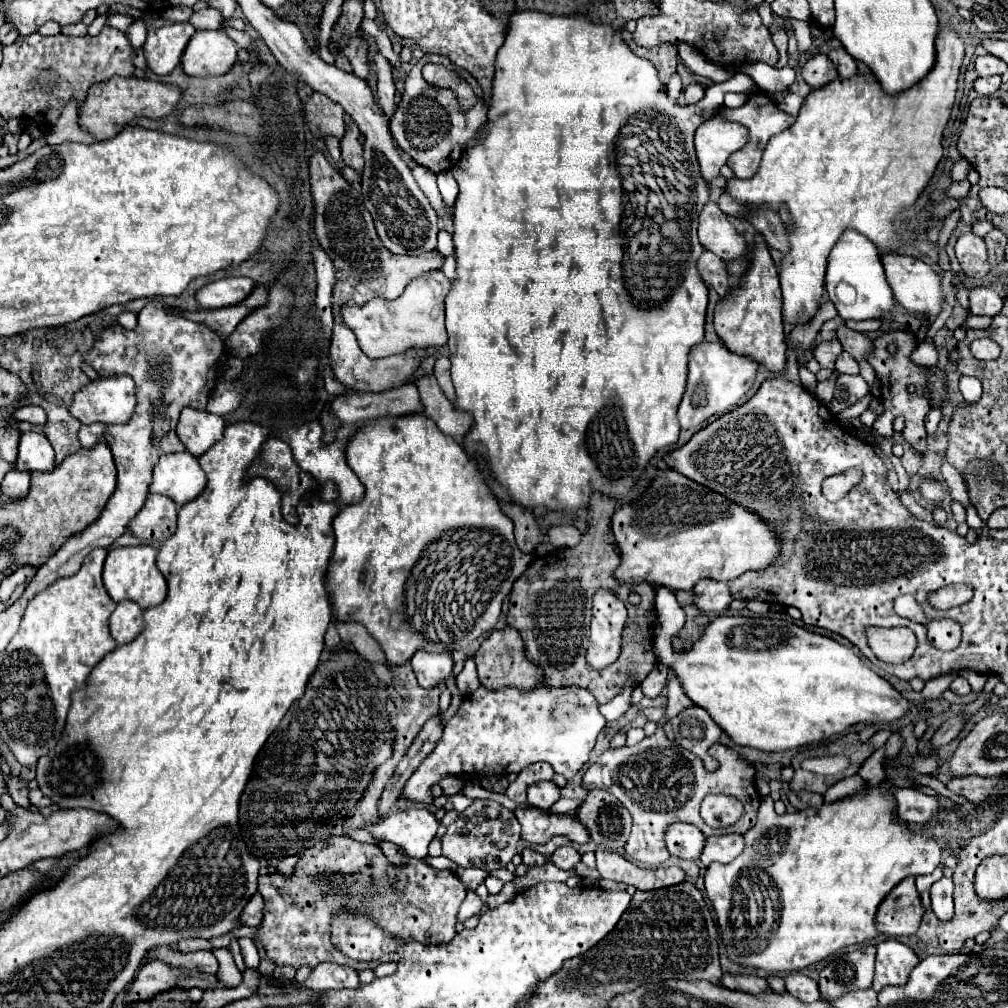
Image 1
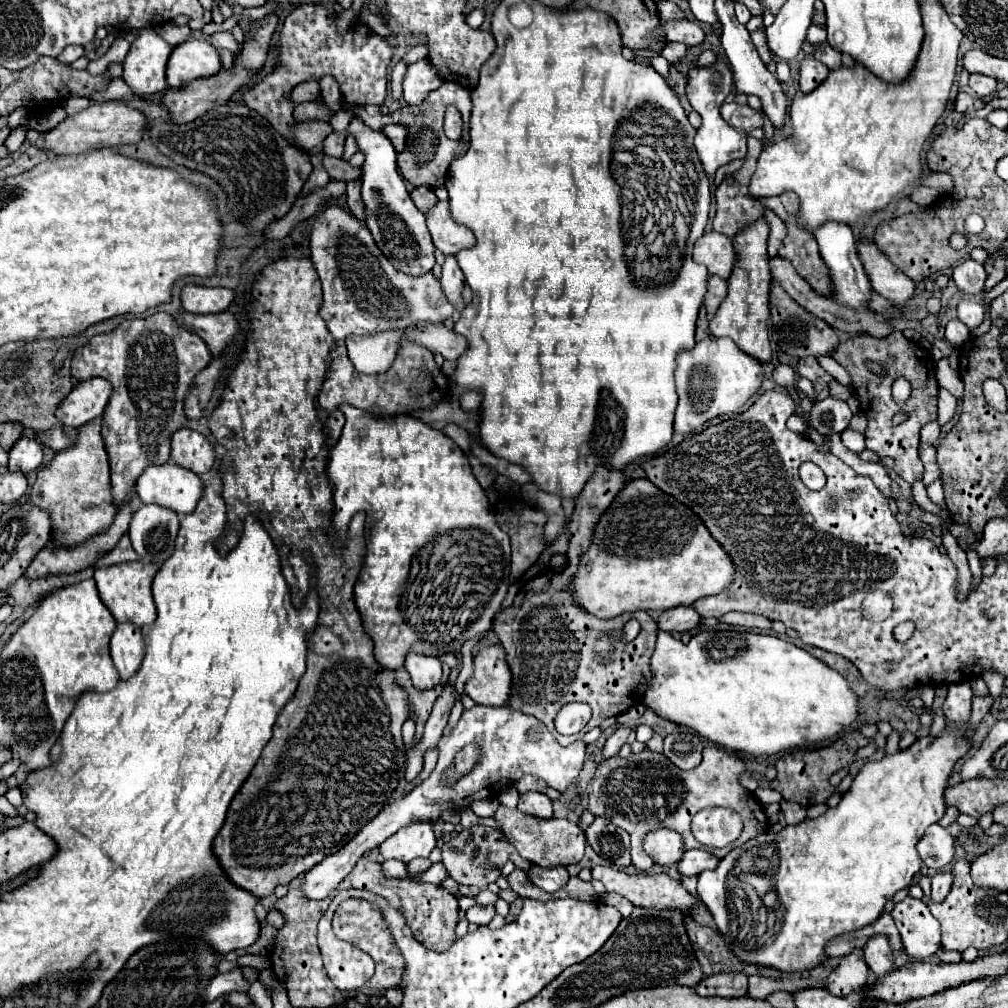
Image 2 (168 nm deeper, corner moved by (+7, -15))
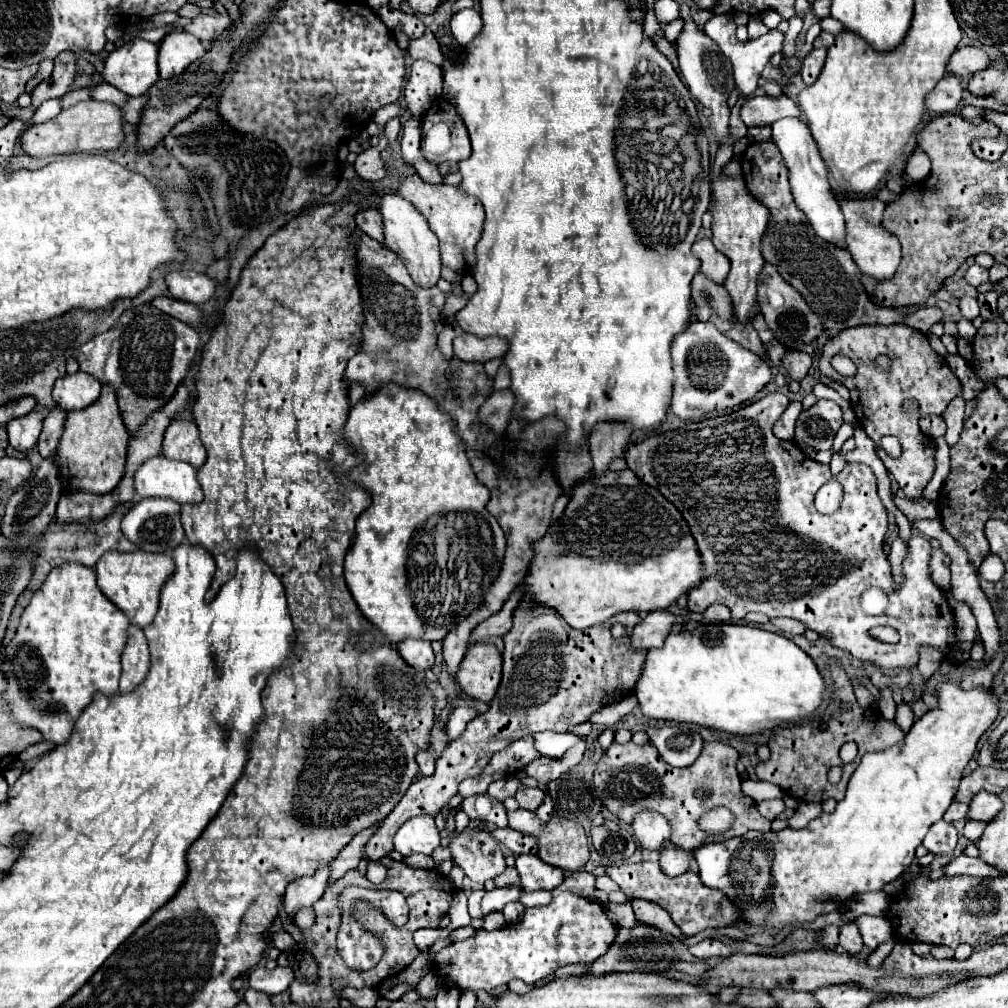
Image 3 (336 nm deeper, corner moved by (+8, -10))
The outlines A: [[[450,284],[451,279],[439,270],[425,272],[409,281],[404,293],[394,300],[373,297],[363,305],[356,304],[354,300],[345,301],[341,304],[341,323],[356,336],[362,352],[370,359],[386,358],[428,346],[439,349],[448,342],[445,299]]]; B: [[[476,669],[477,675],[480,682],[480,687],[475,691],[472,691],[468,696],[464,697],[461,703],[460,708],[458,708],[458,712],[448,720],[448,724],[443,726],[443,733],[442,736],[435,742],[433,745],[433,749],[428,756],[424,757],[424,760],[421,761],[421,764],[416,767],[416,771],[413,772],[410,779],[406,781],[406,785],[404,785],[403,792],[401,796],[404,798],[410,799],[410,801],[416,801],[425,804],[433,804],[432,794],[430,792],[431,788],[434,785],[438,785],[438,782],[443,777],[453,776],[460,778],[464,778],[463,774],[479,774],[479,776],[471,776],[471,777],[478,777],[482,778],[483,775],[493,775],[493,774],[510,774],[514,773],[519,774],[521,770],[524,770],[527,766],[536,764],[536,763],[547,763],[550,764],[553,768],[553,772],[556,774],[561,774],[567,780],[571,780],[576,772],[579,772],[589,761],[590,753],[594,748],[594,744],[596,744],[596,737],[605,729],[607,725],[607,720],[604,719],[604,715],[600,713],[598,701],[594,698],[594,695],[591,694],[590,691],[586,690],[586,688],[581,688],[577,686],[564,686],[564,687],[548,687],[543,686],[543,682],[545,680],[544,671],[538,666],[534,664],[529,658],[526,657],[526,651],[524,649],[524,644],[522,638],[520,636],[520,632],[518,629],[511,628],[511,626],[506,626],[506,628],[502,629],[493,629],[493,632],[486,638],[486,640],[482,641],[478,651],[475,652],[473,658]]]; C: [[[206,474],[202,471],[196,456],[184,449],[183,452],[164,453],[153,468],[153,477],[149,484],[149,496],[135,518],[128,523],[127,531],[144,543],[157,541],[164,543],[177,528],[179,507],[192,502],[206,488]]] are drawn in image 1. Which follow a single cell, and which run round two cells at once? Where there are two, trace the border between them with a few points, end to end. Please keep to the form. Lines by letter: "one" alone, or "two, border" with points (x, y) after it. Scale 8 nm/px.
A: one
B: two, border (480, 685), (492, 689), (506, 686), (529, 689), (540, 684), (542, 685)
C: two, border (149, 493), (166, 495), (178, 507)

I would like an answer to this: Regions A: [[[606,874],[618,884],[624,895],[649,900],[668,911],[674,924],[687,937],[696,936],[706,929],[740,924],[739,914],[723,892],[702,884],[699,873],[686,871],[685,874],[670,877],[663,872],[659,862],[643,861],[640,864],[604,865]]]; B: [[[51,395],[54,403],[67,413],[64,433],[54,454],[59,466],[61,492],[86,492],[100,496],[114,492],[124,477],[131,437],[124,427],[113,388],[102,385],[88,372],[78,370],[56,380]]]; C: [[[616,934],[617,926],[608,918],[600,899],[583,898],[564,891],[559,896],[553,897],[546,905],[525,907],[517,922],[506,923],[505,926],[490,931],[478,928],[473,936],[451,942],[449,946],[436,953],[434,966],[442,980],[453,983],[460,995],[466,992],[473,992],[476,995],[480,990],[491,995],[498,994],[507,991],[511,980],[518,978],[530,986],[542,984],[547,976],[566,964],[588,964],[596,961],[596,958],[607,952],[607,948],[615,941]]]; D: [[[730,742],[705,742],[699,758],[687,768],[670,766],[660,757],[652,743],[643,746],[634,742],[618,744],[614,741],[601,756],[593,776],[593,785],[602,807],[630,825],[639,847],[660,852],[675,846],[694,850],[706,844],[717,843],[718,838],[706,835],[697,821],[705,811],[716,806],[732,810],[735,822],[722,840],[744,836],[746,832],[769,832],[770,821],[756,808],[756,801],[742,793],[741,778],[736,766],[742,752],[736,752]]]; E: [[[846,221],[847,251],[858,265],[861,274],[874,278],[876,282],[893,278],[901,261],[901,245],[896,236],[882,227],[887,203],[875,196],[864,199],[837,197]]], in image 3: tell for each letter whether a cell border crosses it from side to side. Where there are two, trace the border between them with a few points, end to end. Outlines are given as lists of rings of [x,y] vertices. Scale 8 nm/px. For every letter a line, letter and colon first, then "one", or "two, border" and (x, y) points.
A: one
B: two, border (103, 385), (99, 397), (91, 405), (66, 412)
C: one
D: two, border (631, 825), (632, 820), (642, 810), (650, 809), (657, 811), (672, 829), (672, 845)
E: one

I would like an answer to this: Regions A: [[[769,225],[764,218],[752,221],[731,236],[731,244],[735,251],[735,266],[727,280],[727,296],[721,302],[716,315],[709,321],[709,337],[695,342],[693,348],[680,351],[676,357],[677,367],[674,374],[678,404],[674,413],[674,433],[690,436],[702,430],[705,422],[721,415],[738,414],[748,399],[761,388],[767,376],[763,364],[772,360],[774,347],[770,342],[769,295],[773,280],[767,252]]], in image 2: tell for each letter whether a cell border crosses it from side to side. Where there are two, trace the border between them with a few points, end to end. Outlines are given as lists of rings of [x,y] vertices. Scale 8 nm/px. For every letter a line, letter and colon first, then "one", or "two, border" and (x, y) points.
A: two, border (710, 335), (730, 338), (743, 351), (762, 362)

